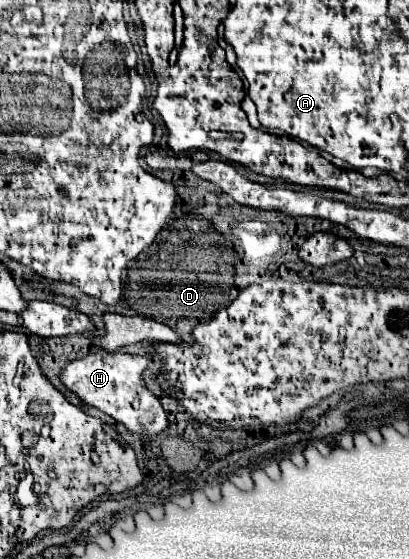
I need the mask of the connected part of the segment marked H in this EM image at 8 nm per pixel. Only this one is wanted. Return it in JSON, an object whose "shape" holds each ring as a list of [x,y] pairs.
{"shape":[[[91,353],[85,359],[71,361],[61,375],[63,385],[83,403],[111,415],[129,431],[139,435],[157,435],[167,427],[165,411],[159,399],[145,387],[141,375],[149,365],[149,357],[129,353]]]}

